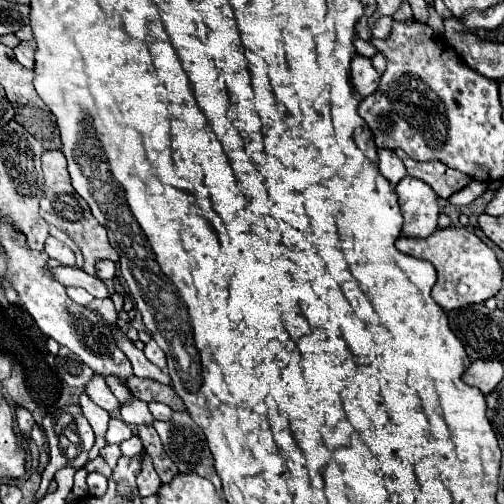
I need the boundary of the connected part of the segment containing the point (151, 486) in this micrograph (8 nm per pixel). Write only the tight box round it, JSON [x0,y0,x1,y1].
[136,455,159,497]

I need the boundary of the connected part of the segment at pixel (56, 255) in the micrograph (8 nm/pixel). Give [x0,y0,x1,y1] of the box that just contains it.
[45,235,75,265]

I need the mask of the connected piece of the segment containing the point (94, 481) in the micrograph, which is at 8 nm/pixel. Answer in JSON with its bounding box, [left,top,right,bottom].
[87,473,107,497]

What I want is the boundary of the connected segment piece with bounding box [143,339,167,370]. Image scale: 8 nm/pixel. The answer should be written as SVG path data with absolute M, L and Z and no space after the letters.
M151 339L151 341L149 341L149 343L145 345L143 353L147 355L147 359L151 361L154 365L157 365L157 367L159 367L162 370L166 369L167 360L165 353L163 353L161 347L159 347L159 345L157 345L157 343L153 341L153 339Z

